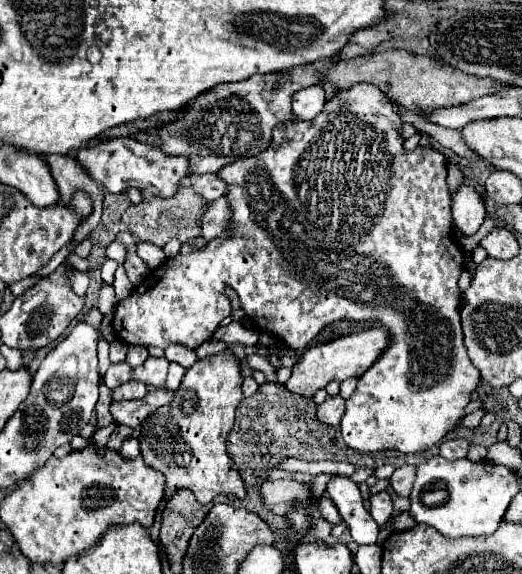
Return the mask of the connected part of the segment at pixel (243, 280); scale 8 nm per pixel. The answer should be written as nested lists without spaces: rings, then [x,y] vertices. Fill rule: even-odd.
[[[356,84],[352,90],[336,92],[334,98],[330,98],[324,106],[324,110],[310,122],[292,120],[284,126],[280,124],[274,130],[274,140],[270,148],[264,154],[258,154],[254,158],[242,158],[236,160],[220,170],[220,178],[228,184],[228,202],[232,206],[232,230],[224,236],[208,242],[204,248],[190,252],[190,254],[178,254],[176,258],[168,258],[164,266],[152,270],[148,278],[138,284],[132,294],[118,302],[114,310],[114,332],[116,336],[126,344],[142,344],[142,346],[158,346],[168,348],[170,344],[182,344],[186,348],[196,350],[200,344],[212,338],[218,324],[230,314],[228,298],[224,298],[224,286],[230,286],[238,292],[242,300],[242,308],[246,310],[248,320],[256,330],[268,330],[272,328],[272,334],[276,334],[280,340],[284,340],[292,350],[306,348],[308,342],[322,330],[326,324],[332,324],[334,320],[376,320],[388,330],[392,330],[392,344],[388,350],[380,356],[380,360],[366,370],[358,378],[358,386],[354,394],[346,400],[346,412],[340,422],[342,438],[344,442],[358,450],[358,452],[380,452],[380,450],[398,450],[402,454],[416,454],[424,452],[432,446],[436,446],[454,426],[464,418],[464,408],[470,402],[470,394],[476,390],[480,382],[480,372],[472,366],[464,342],[462,342],[462,326],[460,326],[460,288],[458,278],[464,270],[464,256],[458,244],[450,236],[450,194],[446,184],[446,160],[444,154],[438,150],[422,150],[416,148],[412,152],[402,150],[400,140],[400,116],[394,110],[394,104],[372,84]],[[284,136],[302,136],[300,140],[284,140]]]

